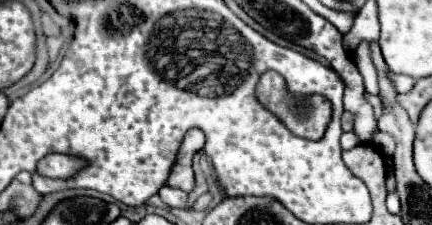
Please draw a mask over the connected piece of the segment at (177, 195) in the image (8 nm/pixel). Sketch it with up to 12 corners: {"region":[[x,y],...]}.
{"region":[[169,187],[159,189],[159,197],[171,209],[185,207],[187,193]]}

